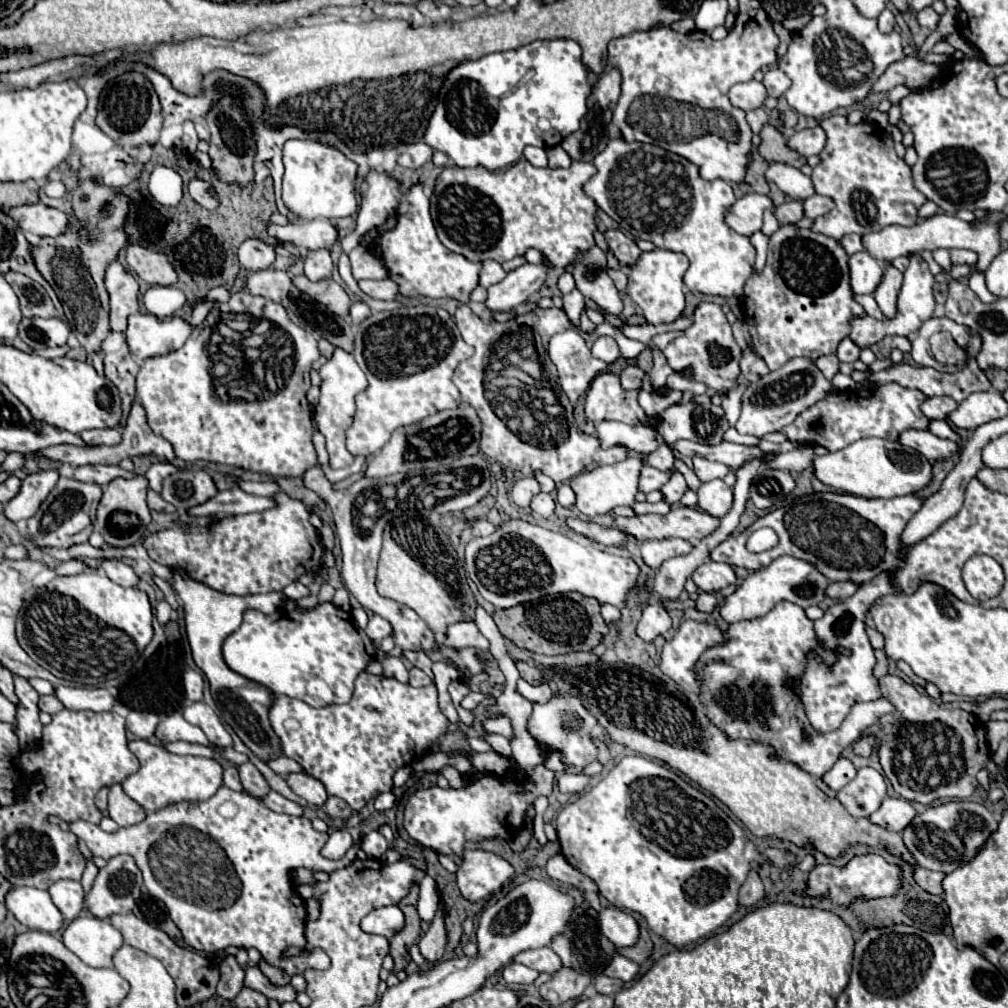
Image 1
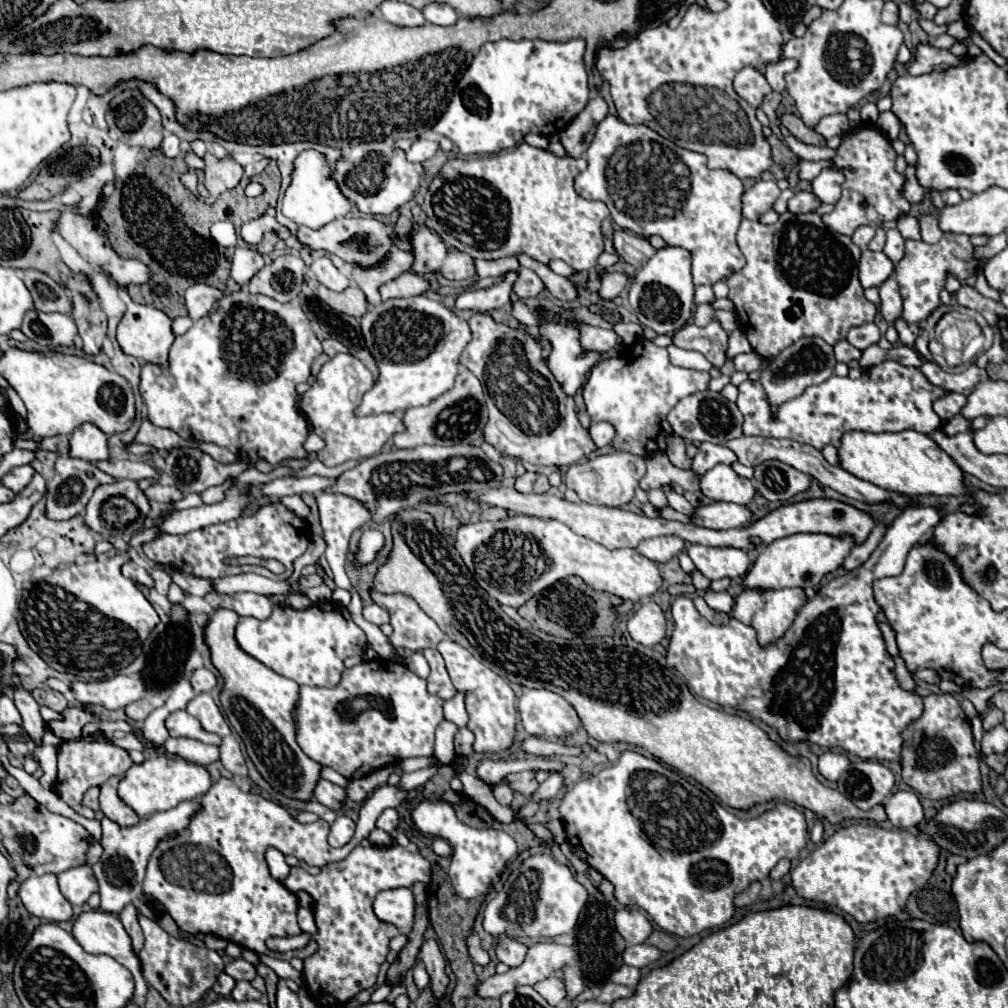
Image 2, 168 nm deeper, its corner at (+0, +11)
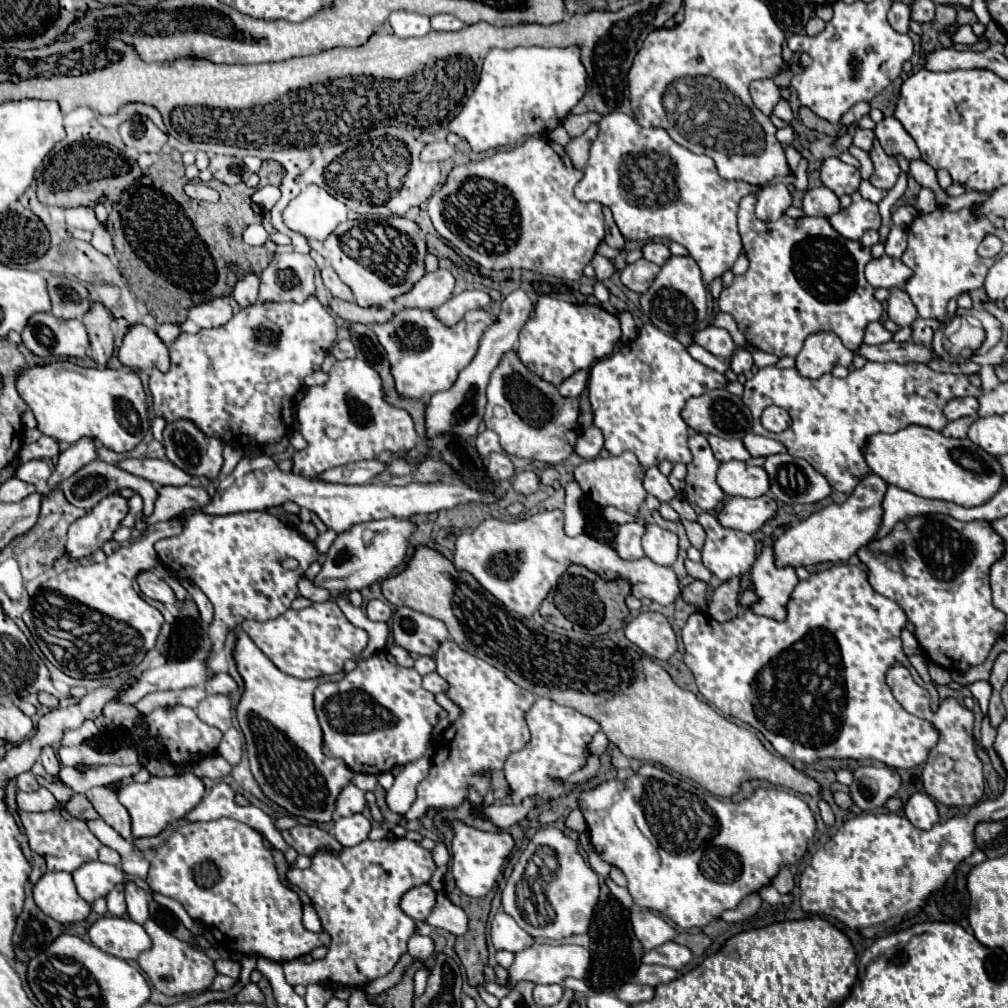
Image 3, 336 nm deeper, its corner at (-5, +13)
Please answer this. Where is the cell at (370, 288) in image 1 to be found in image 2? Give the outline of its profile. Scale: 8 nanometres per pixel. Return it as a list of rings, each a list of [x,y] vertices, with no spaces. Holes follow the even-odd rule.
[[[401,273],[393,281],[385,283],[379,287],[381,299],[391,299],[391,297],[411,297],[411,295],[421,295],[429,289],[427,281],[415,273]]]

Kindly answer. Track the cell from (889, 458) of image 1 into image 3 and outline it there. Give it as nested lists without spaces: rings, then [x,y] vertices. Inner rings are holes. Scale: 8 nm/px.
[[[920,425],[870,437],[866,461],[872,473],[880,475],[888,485],[896,485],[926,499],[952,501],[962,507],[984,505],[1006,485],[998,459],[976,443],[970,439],[944,437],[940,431]]]

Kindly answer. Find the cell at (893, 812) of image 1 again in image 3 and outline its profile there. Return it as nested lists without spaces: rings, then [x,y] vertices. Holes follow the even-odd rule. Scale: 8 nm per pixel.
[[[926,793],[910,795],[910,799],[904,805],[904,815],[908,817],[908,821],[912,821],[914,827],[926,829],[926,831],[932,829],[940,821],[938,809]]]

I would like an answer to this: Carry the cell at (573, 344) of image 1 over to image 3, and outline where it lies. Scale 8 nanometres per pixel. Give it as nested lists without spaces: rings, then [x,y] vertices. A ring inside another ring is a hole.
[[[580,371],[580,373],[574,373],[572,377],[568,377],[562,385],[560,385],[560,395],[562,397],[580,397],[580,393],[584,391],[586,387],[586,381],[588,381],[588,371]]]

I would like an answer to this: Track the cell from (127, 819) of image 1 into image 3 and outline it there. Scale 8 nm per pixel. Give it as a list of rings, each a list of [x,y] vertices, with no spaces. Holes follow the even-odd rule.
[[[96,787],[92,789],[92,805],[98,811],[98,815],[112,827],[116,829],[124,839],[130,839],[130,817],[124,805],[118,801],[118,795],[106,787]]]

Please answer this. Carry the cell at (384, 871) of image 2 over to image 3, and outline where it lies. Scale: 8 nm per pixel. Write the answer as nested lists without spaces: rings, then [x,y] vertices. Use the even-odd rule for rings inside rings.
[[[380,839],[380,841],[362,841],[354,847],[344,847],[342,853],[332,855],[332,851],[320,849],[312,855],[312,865],[308,869],[288,869],[286,879],[290,885],[302,889],[310,899],[320,917],[324,931],[332,935],[332,943],[328,953],[320,961],[304,963],[304,961],[286,961],[284,977],[294,987],[298,983],[322,983],[322,985],[348,985],[348,987],[364,987],[370,981],[390,973],[394,965],[400,961],[402,953],[406,953],[406,943],[410,935],[416,933],[416,921],[408,917],[400,909],[400,899],[412,887],[424,885],[430,881],[436,865],[432,861],[432,853],[424,849],[420,843],[410,839]]]

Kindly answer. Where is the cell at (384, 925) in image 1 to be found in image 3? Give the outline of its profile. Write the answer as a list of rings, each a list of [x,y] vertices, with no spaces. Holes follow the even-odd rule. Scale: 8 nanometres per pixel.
[[[420,885],[410,889],[402,897],[402,911],[416,921],[424,921],[436,907],[436,891],[430,885]]]

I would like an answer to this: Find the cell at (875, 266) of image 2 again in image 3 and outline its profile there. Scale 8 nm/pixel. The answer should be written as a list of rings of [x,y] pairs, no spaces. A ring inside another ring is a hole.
[[[888,255],[880,259],[872,259],[866,265],[866,281],[872,287],[884,287],[884,289],[902,287],[910,277],[912,277],[912,269],[906,267],[900,259],[892,259]]]

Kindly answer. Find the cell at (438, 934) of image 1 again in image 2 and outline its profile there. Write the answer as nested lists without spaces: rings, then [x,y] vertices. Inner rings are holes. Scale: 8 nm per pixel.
[[[425,939],[419,951],[419,959],[423,961],[429,977],[431,977],[431,985],[435,991],[435,997],[441,997],[447,989],[447,975],[445,975],[445,957],[441,953],[441,947],[435,939]]]

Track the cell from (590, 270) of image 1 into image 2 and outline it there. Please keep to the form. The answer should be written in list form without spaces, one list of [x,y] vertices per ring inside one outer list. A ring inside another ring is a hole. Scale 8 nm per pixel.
[[[603,273],[601,275],[601,287],[599,287],[599,297],[603,301],[613,301],[615,297],[621,295],[621,291],[627,285],[627,277],[623,273]]]

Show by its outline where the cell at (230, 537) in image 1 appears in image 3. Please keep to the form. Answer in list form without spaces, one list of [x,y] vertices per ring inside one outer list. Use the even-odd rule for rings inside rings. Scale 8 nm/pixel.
[[[188,509],[182,533],[160,539],[156,553],[164,567],[178,579],[190,579],[198,585],[214,605],[214,625],[208,629],[208,659],[224,647],[226,635],[238,629],[242,621],[276,619],[282,615],[298,595],[298,581],[310,563],[318,559],[314,543],[266,511],[208,515],[202,509]],[[284,557],[298,559],[298,569],[284,569],[280,565]]]

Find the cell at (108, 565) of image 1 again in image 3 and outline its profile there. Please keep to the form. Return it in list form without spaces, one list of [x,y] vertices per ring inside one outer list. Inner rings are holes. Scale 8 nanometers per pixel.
[[[144,571],[138,575],[138,587],[140,591],[148,597],[148,599],[154,599],[154,601],[160,601],[160,603],[168,603],[168,605],[174,605],[174,607],[180,607],[174,591],[160,579],[156,577],[152,571]]]

